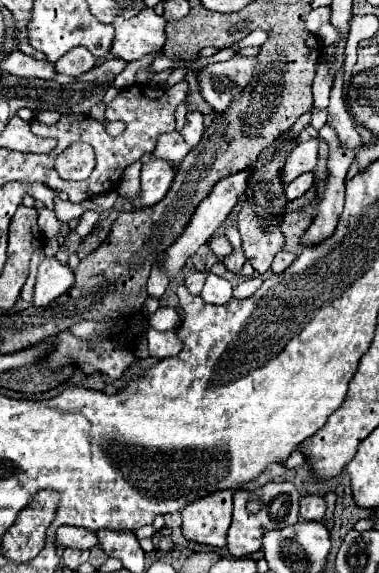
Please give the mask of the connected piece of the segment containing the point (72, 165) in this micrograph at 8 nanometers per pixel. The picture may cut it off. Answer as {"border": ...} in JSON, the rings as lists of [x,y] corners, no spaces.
{"border":[[[71,144],[55,162],[55,168],[65,180],[83,180],[95,168],[95,154],[89,144]]]}

